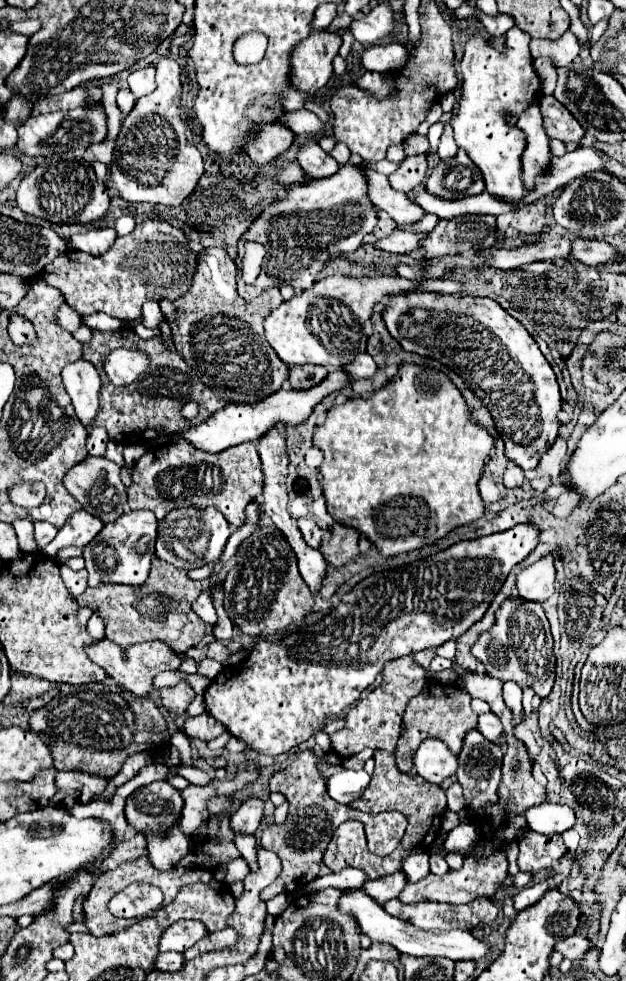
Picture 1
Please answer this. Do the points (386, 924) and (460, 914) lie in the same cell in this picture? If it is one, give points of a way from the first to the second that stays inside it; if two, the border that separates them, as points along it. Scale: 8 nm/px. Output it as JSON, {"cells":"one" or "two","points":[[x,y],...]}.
{"cells":"two","points":[[384,906],[384,909],[390,915],[395,915],[408,923],[412,923],[414,927],[421,930],[464,929],[464,931],[471,931]]}

